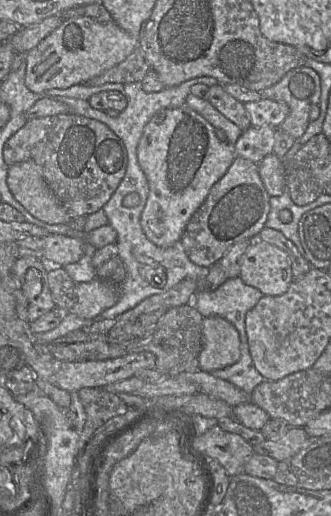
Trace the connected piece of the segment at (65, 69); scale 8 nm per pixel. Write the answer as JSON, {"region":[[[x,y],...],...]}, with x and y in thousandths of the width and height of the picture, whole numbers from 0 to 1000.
{"region":[[[221,33],[193,39],[76,105],[73,161],[109,182],[248,163],[375,118],[414,91],[411,79],[347,43],[305,45],[272,33]]]}

